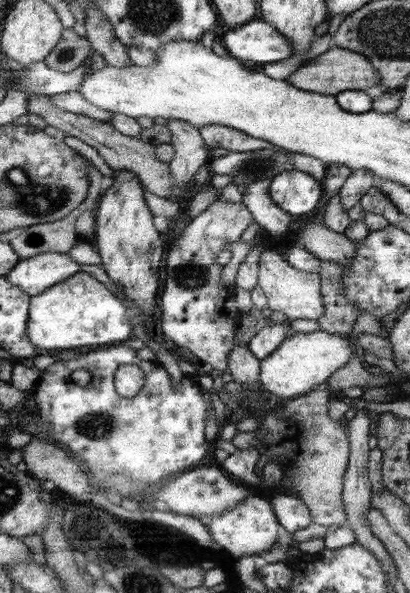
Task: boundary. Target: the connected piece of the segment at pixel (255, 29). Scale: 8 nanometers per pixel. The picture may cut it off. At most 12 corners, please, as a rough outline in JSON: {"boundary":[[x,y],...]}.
{"boundary":[[261,18],[218,38],[238,61],[289,59],[293,43]]}

